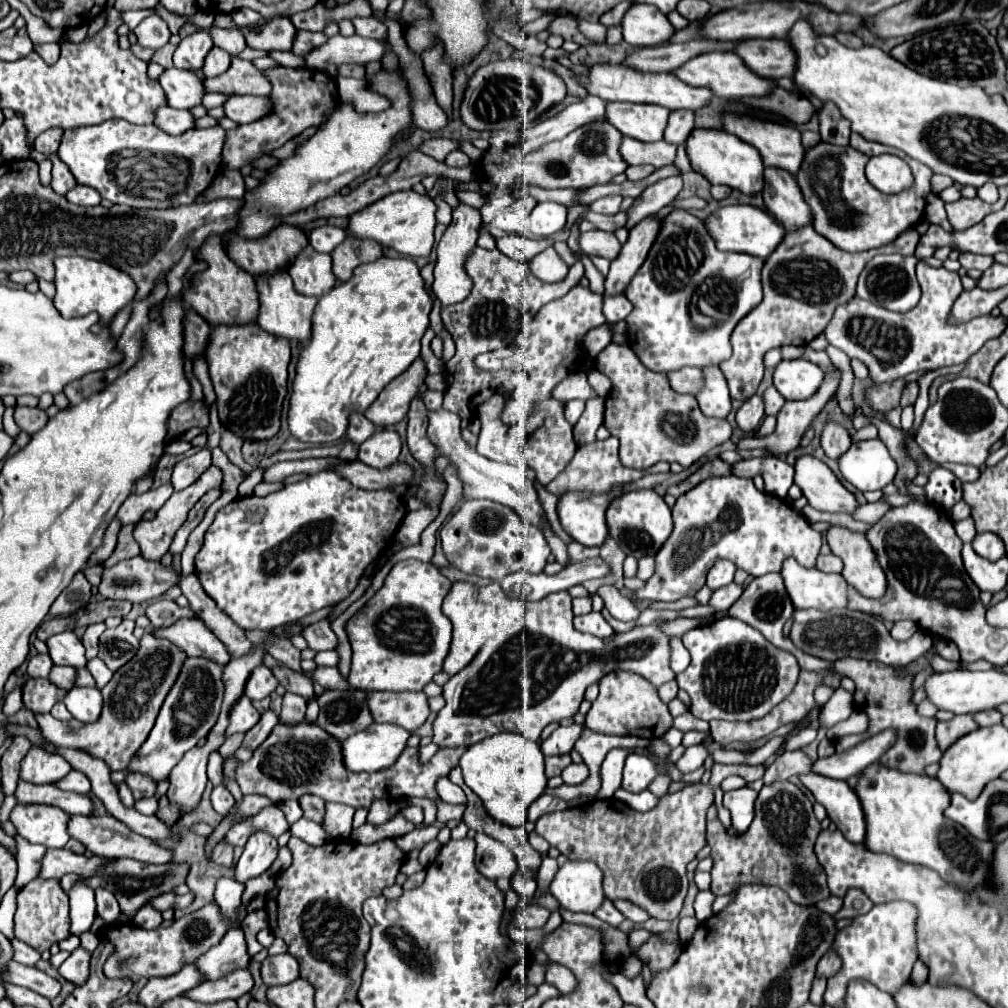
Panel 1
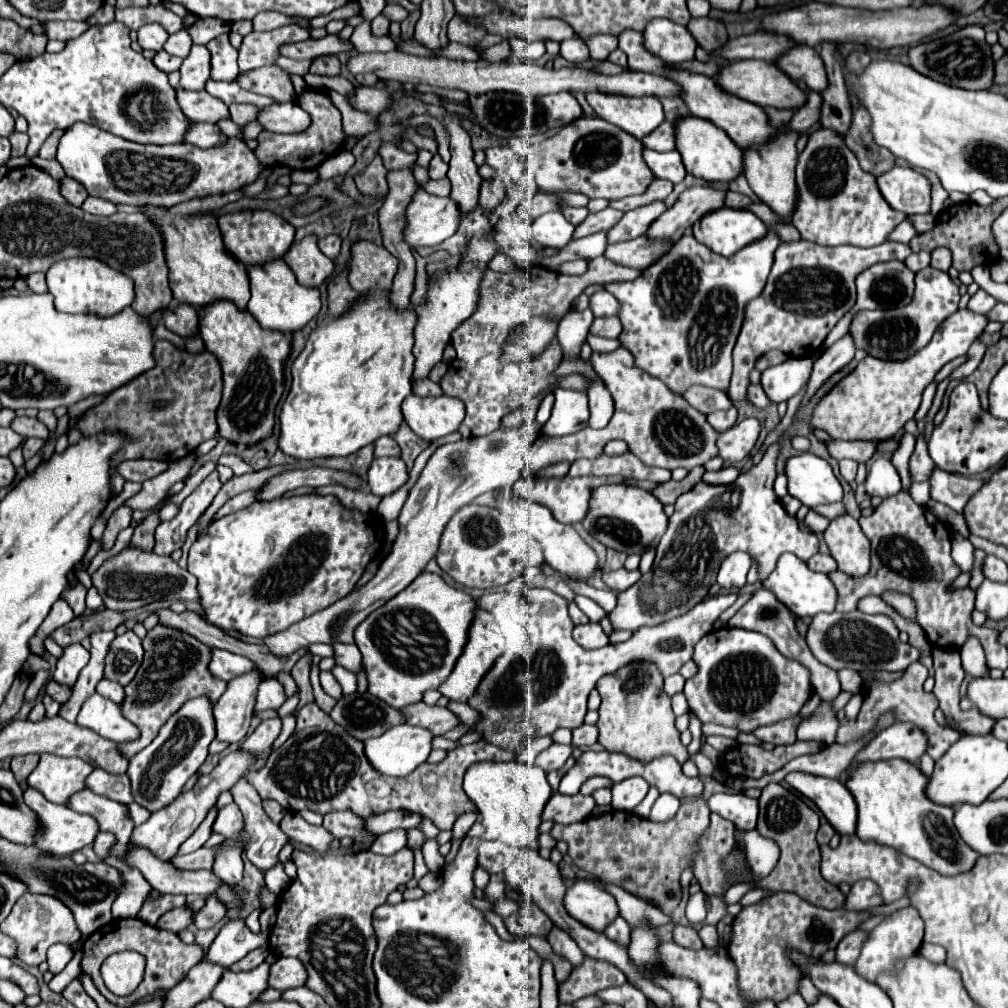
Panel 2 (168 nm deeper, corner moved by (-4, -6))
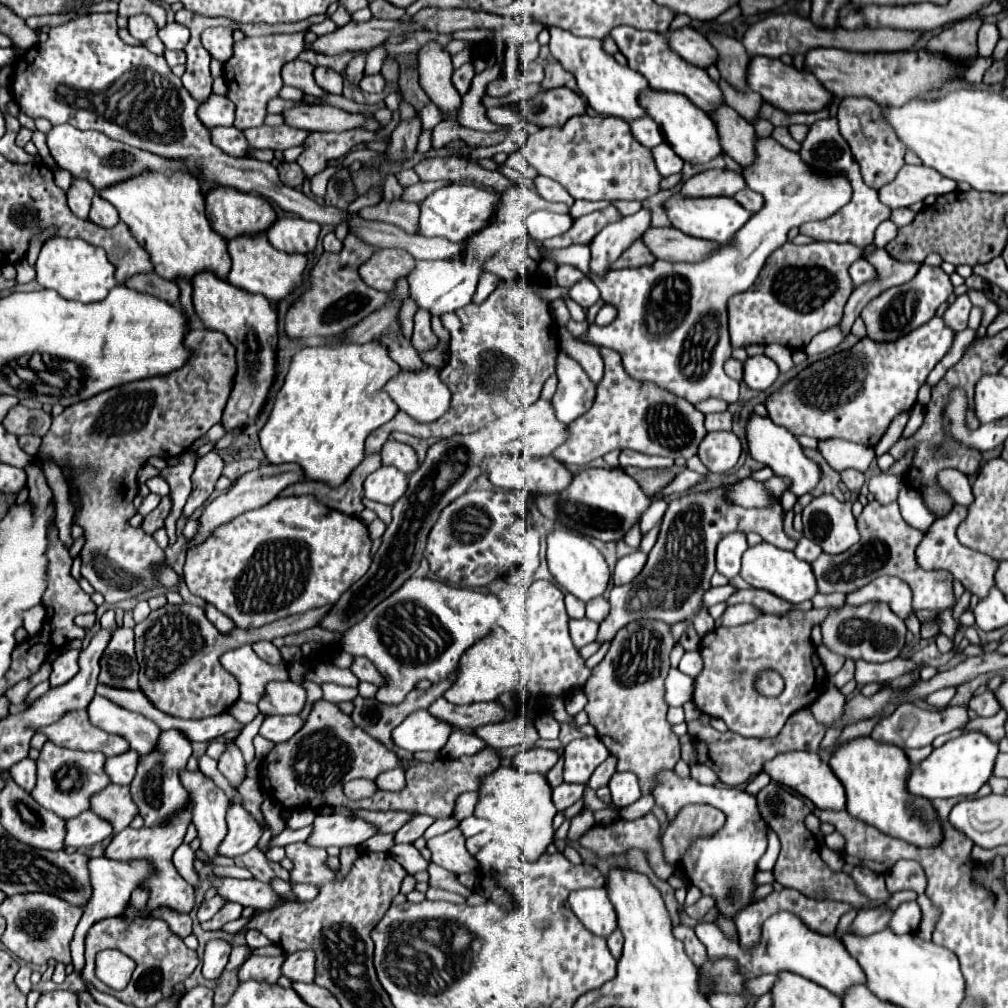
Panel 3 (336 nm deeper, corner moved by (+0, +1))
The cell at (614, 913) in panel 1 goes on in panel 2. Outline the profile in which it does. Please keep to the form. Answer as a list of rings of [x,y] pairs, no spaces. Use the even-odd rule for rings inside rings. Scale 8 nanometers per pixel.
[[[621,916],[605,930],[605,936],[609,940],[615,940],[617,944],[623,944],[623,946],[629,944],[629,934],[631,934],[631,928],[629,928],[629,924]]]

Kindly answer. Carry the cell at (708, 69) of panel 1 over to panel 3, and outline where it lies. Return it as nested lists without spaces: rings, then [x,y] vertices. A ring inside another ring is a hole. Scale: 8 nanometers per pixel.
[[[759,55],[751,57],[745,81],[747,81],[749,91],[759,93],[767,103],[771,103],[773,107],[787,111],[787,113],[821,111],[831,101],[831,93],[827,93],[827,89],[823,89],[823,85],[819,85],[819,81],[811,73],[799,71],[799,69],[789,67],[789,65],[781,63],[779,59],[771,59],[771,57],[759,57]]]

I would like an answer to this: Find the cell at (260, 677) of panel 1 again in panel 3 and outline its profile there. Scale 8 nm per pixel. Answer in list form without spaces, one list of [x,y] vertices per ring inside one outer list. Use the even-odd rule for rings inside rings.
[[[273,681],[259,699],[259,711],[267,715],[297,715],[305,705],[305,689],[293,681]]]

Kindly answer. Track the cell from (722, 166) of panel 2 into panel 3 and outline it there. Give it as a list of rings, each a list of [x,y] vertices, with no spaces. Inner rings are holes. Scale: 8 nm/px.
[[[647,89],[641,95],[641,103],[647,109],[647,115],[651,119],[655,119],[655,123],[663,129],[665,141],[673,147],[673,151],[683,161],[687,161],[691,165],[703,165],[723,153],[719,133],[717,133],[713,119],[707,117],[707,113],[703,113],[701,109],[695,109],[695,105],[691,105],[691,101],[687,101],[687,97],[683,97],[679,93],[663,93],[663,91]]]

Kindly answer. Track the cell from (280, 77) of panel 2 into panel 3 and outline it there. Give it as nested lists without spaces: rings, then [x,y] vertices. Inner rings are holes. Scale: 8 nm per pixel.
[[[299,59],[283,65],[283,83],[293,85],[293,87],[301,89],[303,93],[309,93],[309,95],[315,95],[315,97],[327,95],[327,93],[323,93],[323,89],[319,89],[319,85],[313,79],[313,65],[299,61]]]

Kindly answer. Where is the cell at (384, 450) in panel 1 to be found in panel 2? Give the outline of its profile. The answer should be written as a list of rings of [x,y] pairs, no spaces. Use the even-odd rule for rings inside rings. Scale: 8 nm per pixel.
[[[373,460],[371,470],[367,472],[367,484],[371,494],[385,498],[397,492],[407,482],[407,468],[403,460]]]

